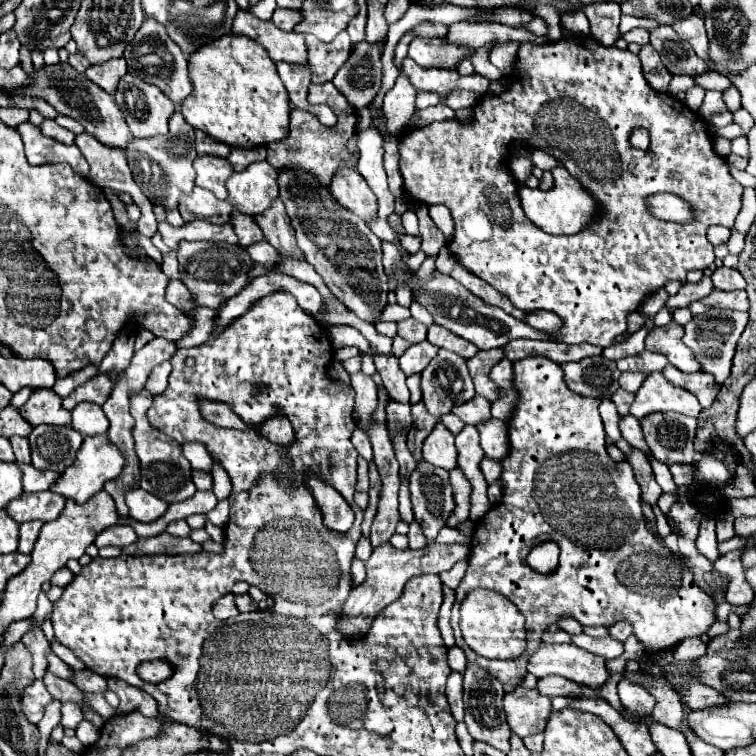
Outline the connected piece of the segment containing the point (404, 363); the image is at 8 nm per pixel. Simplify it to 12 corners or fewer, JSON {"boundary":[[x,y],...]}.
{"boundary":[[430,342],[410,346],[400,356],[406,376],[420,374],[438,348]]}

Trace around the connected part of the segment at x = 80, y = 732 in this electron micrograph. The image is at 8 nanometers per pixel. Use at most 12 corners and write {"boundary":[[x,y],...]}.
{"boundary":[[82,720],[75,735],[84,746],[92,746],[100,730]]}

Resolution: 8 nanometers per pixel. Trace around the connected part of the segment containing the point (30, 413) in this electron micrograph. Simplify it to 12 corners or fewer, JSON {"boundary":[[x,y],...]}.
{"boundary":[[34,390],[20,414],[32,426],[68,426],[54,390]]}

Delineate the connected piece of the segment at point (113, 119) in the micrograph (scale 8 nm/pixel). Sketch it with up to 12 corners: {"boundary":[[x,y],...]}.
{"boundary":[[70,64],[34,70],[58,114],[126,152],[132,134],[110,94]]}

